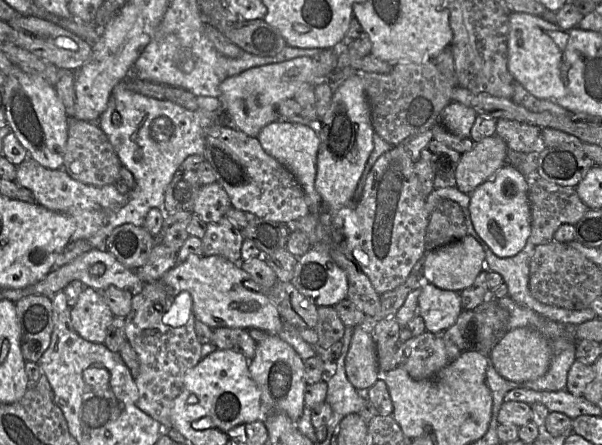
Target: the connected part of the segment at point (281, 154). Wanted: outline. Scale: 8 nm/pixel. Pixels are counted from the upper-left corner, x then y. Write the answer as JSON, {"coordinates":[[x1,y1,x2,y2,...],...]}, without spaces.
{"coordinates":[[278,119,262,128,257,139,266,153,277,159,296,177,304,191,309,213,320,214,322,199,315,188,317,154,320,143,317,132,307,125]]}

